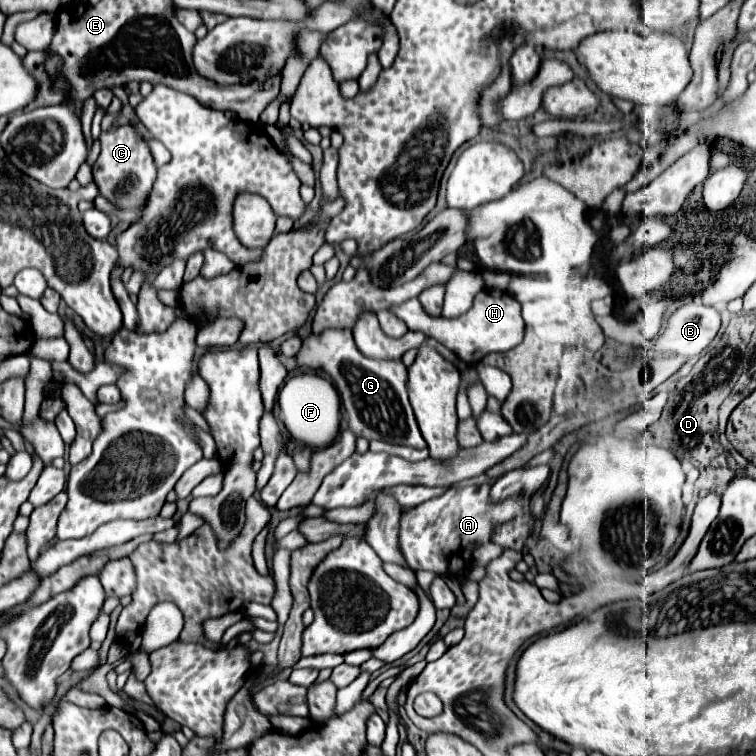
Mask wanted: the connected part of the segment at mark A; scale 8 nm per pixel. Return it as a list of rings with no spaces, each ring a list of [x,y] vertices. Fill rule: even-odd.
[[[489,484],[451,488],[439,498],[431,498],[401,518],[399,546],[407,564],[413,570],[431,570],[437,576],[461,576],[471,564],[471,554],[477,546],[491,540],[495,524],[511,520],[525,510],[521,498],[509,498],[501,504],[489,504]]]

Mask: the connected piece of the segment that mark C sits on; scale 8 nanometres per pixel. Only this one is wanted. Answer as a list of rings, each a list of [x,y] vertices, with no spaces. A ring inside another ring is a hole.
[[[119,124],[113,130],[101,132],[99,140],[101,152],[93,164],[93,180],[99,188],[99,196],[107,198],[121,210],[143,210],[157,176],[149,144],[135,132],[131,124]]]

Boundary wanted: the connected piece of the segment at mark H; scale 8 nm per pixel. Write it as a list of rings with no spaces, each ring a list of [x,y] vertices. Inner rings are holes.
[[[491,288],[481,290],[473,300],[471,310],[457,318],[441,318],[441,316],[431,318],[425,314],[417,298],[407,300],[405,304],[393,306],[389,308],[389,312],[395,312],[399,318],[403,318],[409,328],[421,328],[423,334],[433,336],[437,342],[449,348],[465,364],[477,364],[481,362],[483,356],[491,352],[507,352],[515,348],[523,340],[523,328],[525,328],[519,302],[509,292],[491,290]]]

